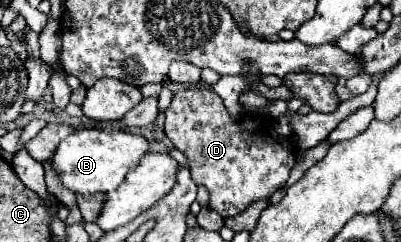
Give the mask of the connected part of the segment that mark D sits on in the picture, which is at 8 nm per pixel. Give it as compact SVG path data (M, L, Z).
M185 89L175 93L165 115L165 135L179 151L187 155L187 159L191 161L191 175L195 185L207 187L211 197L209 207L223 219L243 213L253 201L269 199L289 179L291 167L295 165L295 147L289 137L275 133L273 117L241 115L239 119L233 119L225 109L223 99L215 91L207 89Z

